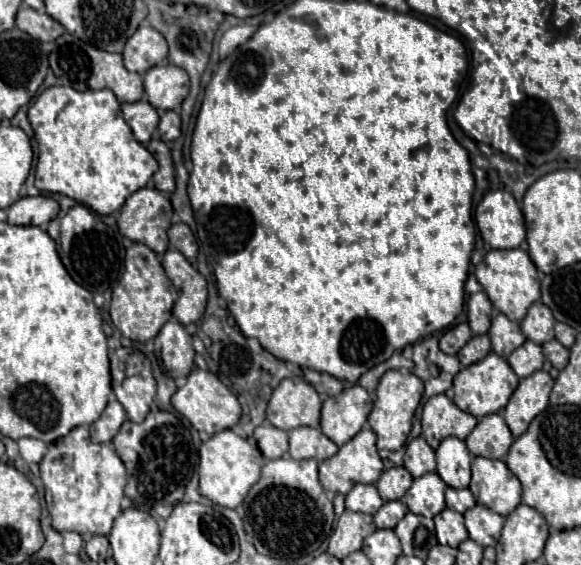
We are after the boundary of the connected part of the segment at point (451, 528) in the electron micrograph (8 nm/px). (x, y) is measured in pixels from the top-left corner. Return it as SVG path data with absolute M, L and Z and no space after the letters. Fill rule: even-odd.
M444 508L440 514L434 516L436 522L436 536L438 542L450 548L456 548L460 542L468 538L468 530L464 526L464 516L460 512Z

